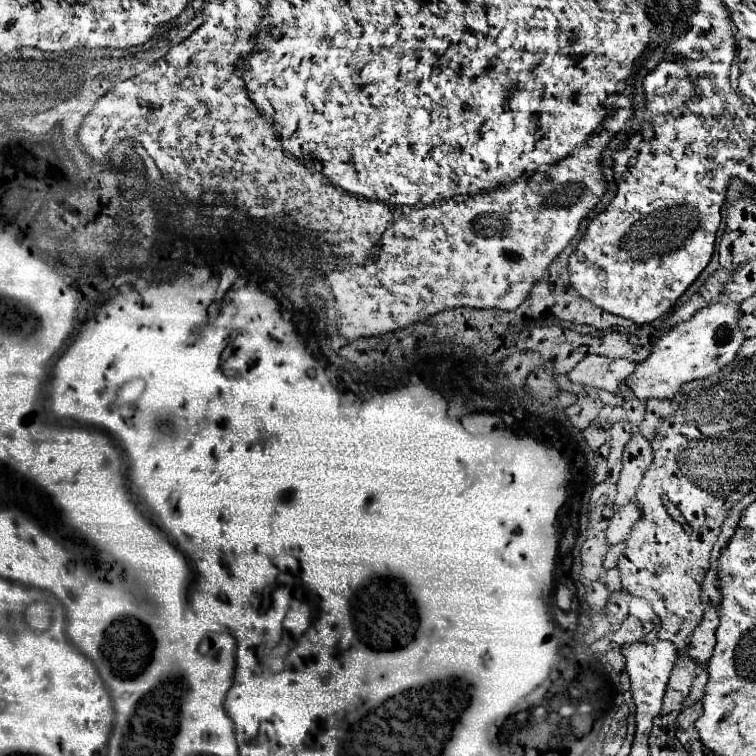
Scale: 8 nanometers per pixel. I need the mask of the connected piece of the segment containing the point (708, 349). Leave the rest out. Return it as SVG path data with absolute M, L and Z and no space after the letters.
M711 302L701 308L691 320L671 326L659 340L653 344L651 354L635 364L635 372L625 380L633 396L639 400L647 398L671 398L679 392L679 384L711 376L719 368L727 366L739 352L745 336L737 326L739 304L719 304Z

